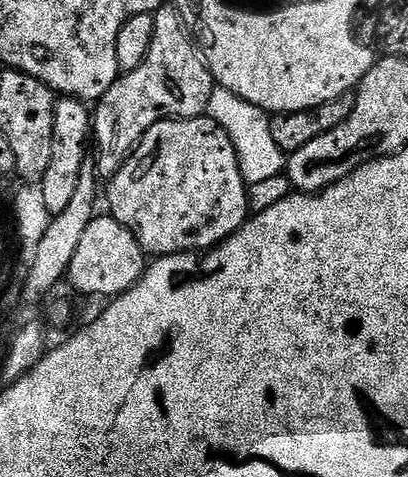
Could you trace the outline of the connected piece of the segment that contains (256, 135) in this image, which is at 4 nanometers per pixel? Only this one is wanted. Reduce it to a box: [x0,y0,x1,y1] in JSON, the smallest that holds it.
[206,86,288,185]

